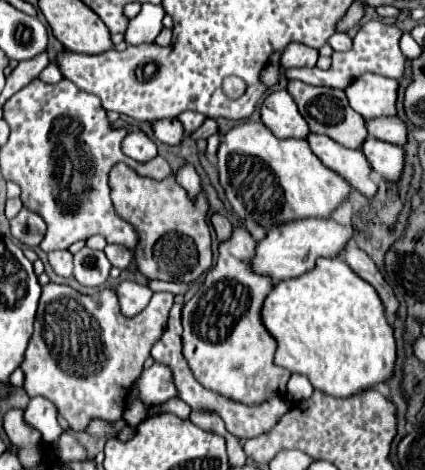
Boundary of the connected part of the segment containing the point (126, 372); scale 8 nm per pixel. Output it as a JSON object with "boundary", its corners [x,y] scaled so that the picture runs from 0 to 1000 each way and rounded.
{"boundary":[[[127,600],[108,604],[108,609],[99,613],[99,630],[94,630],[94,651],[89,651],[85,685],[80,685],[80,711],[75,711],[75,719],[71,719],[71,732],[66,732],[66,740],[61,740],[56,770],[52,770],[52,791],[61,796],[56,830],[66,834],[66,843],[104,843],[104,847],[113,847],[118,855],[127,855],[127,864],[136,868],[136,877],[160,894],[165,911],[179,915],[179,919],[184,919],[184,915],[202,915],[207,902],[212,902],[216,894],[226,894],[226,889],[231,889],[231,894],[245,894],[245,898],[278,898],[278,894],[287,889],[287,881],[292,881],[292,868],[296,868],[296,847],[292,847],[292,843],[301,838],[301,830],[311,826],[311,817],[329,804],[334,783],[339,783],[339,770],[344,770],[344,762],[353,757],[358,732],[376,719],[376,711],[386,711],[386,694],[391,694],[391,685],[395,685],[395,660],[405,655],[409,634],[412,630],[405,630],[400,621],[367,621],[367,626],[358,630],[348,655],[344,655],[334,668],[325,668],[320,677],[292,677],[292,672],[282,668],[282,651],[278,651],[278,643],[273,643],[273,621],[259,617],[259,613],[245,613],[245,617],[226,621],[226,626],[216,626],[216,630],[202,630],[202,626],[188,626],[188,621],[169,617],[169,613],[155,609],[155,604],[127,604]]]}

